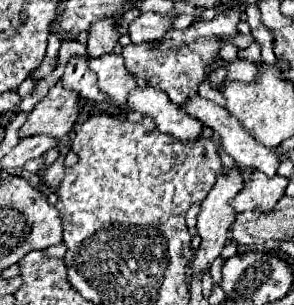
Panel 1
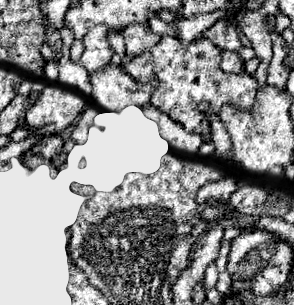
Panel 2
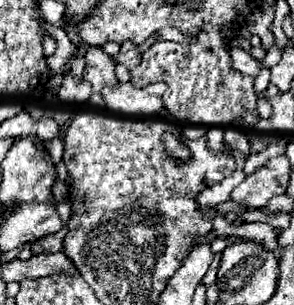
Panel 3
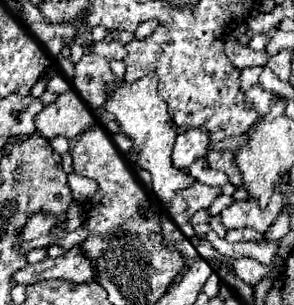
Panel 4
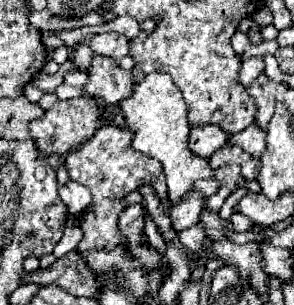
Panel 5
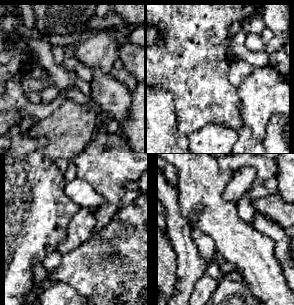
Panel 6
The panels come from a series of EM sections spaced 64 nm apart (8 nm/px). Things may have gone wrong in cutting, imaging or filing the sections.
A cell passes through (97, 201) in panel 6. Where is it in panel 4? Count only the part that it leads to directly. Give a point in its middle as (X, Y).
(83, 188)

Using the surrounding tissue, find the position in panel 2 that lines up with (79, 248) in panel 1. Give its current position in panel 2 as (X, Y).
(84, 235)

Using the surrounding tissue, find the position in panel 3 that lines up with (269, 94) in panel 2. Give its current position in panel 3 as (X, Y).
(274, 93)

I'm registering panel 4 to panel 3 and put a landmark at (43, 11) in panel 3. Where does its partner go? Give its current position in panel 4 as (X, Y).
(34, 4)

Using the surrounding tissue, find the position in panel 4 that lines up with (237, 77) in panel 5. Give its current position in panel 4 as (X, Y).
(229, 85)

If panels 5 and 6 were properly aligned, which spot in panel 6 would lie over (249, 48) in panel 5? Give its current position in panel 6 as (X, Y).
(244, 53)

